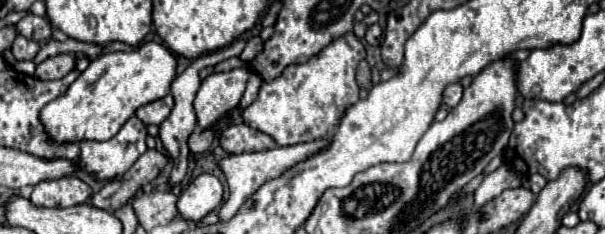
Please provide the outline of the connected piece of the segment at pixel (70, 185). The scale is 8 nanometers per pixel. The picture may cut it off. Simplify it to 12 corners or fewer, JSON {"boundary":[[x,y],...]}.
{"boundary":[[75,176],[43,180],[31,202],[39,208],[85,204],[91,186]]}

